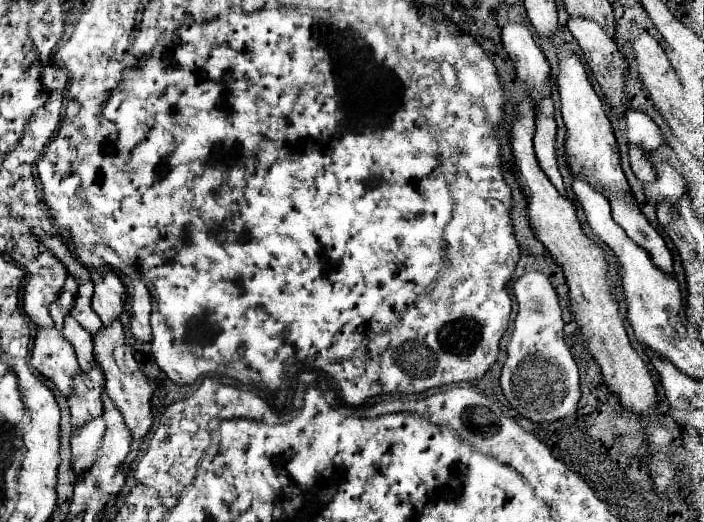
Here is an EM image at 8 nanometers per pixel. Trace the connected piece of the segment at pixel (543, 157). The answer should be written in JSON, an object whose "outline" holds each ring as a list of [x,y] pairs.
{"outline":[[[542,100],[538,104],[534,150],[544,174],[560,190],[560,194],[566,196],[564,180],[562,180],[562,174],[558,170],[558,160],[556,160],[556,120],[554,120],[552,100]]]}

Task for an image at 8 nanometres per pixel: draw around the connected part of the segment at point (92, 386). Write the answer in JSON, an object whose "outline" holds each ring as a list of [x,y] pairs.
{"outline":[[[94,366],[88,374],[78,374],[74,378],[74,394],[68,398],[72,412],[72,428],[80,428],[88,420],[102,416],[102,392],[104,392],[104,374]]]}

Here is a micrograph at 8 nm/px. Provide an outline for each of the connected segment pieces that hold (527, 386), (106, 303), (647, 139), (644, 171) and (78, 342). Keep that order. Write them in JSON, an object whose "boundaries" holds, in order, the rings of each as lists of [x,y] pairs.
{"boundaries":[[[[528,272],[514,282],[514,296],[518,302],[518,316],[508,344],[508,358],[502,366],[502,392],[520,416],[536,424],[572,416],[580,400],[580,376],[578,366],[564,342],[564,322],[560,318],[558,294],[548,276]]],[[[106,272],[104,278],[94,284],[92,308],[102,318],[104,326],[120,318],[120,314],[124,312],[126,296],[126,288],[114,272]]],[[[638,112],[638,116],[626,116],[624,120],[628,144],[638,144],[648,154],[652,154],[662,144],[662,132],[648,114]]],[[[630,148],[630,164],[640,182],[652,180],[652,164],[648,164],[648,156],[644,156],[640,148]]],[[[66,316],[66,322],[64,322],[64,336],[70,340],[70,344],[74,346],[76,350],[76,356],[78,356],[78,362],[80,362],[80,368],[84,372],[88,372],[88,368],[94,366],[94,342],[92,342],[92,336],[72,318],[72,316]]]]}

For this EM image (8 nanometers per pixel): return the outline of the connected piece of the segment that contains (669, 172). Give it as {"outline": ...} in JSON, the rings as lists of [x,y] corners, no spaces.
{"outline":[[[656,162],[654,168],[658,172],[658,178],[654,182],[644,184],[646,196],[656,204],[660,200],[670,200],[672,204],[678,204],[680,196],[686,192],[686,180],[666,162]]]}

